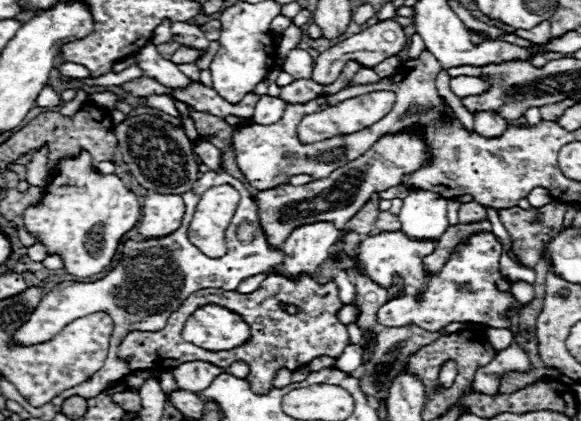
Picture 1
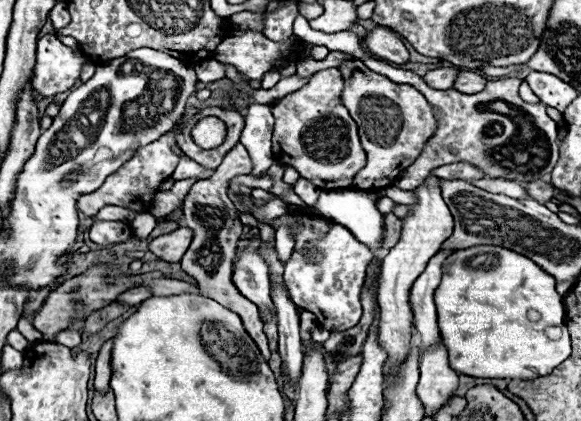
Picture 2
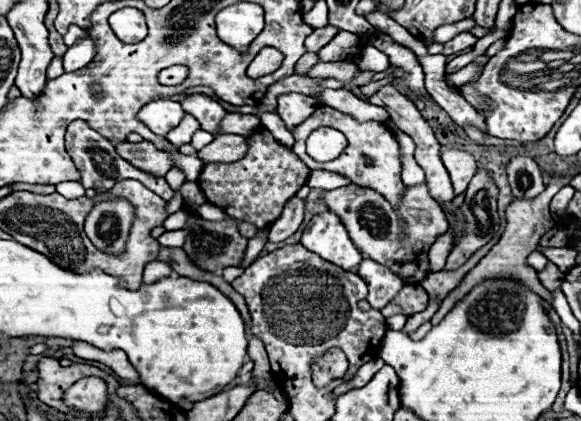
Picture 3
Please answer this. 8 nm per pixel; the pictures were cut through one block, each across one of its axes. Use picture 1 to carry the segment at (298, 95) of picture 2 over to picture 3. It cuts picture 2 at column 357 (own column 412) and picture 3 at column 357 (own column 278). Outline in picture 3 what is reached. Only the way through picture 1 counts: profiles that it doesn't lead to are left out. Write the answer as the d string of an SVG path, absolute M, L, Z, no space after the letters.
M426 182L418 186L408 186L398 208L394 208L376 190L354 184L336 190L324 190L320 200L326 204L330 212L336 212L336 216L344 220L344 226L348 228L352 242L360 248L360 252L366 258L372 258L374 262L388 266L406 284L416 284L426 278L430 268L428 248L436 242L438 236L446 232L446 214L440 208L440 204L428 194Z

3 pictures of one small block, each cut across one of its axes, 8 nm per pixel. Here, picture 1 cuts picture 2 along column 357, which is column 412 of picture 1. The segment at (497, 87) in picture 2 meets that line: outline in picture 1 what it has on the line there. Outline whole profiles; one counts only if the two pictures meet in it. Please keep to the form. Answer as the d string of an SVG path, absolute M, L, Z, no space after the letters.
M412 34L412 36L408 38L408 46L406 46L406 50L408 50L410 58L416 58L416 56L424 50L424 42L422 42L422 38L420 38L418 34Z

